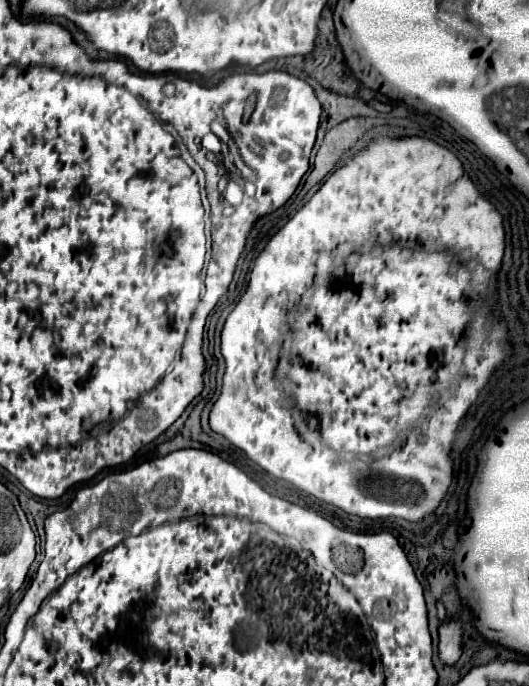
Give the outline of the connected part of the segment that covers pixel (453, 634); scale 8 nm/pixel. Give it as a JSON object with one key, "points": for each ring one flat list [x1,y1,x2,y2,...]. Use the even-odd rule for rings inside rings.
{"points":[[450,619,442,623,438,629,438,635,440,635,440,643,438,643,440,659,448,665,454,665,462,655,462,635,464,635,462,621]]}

